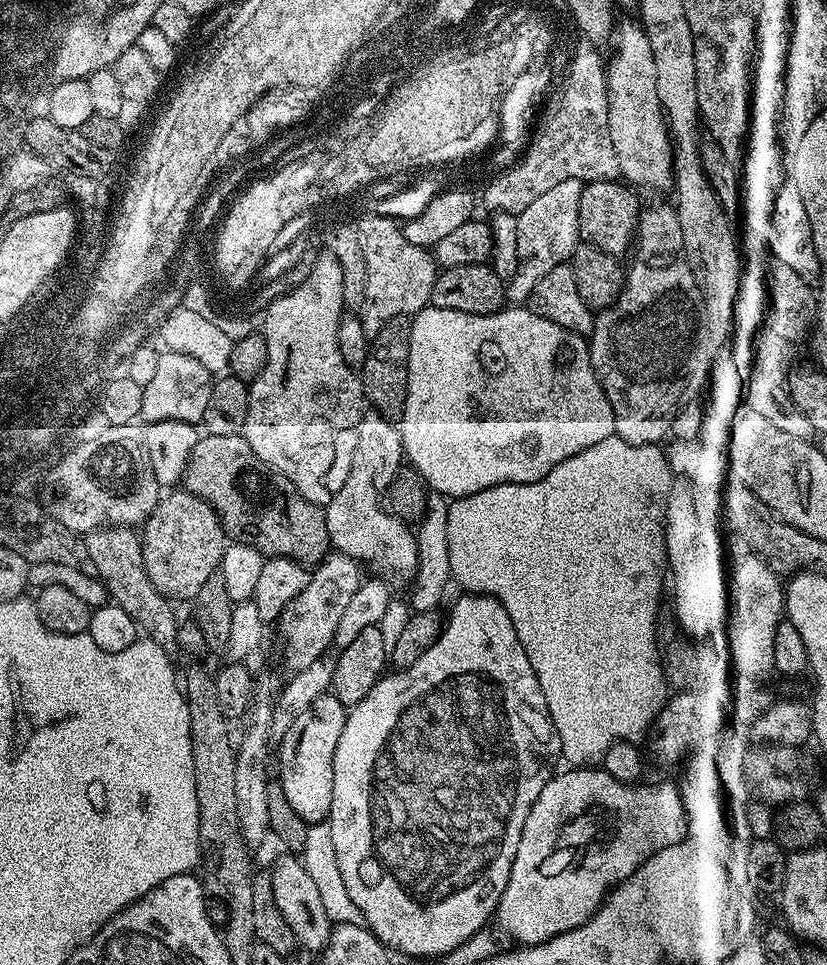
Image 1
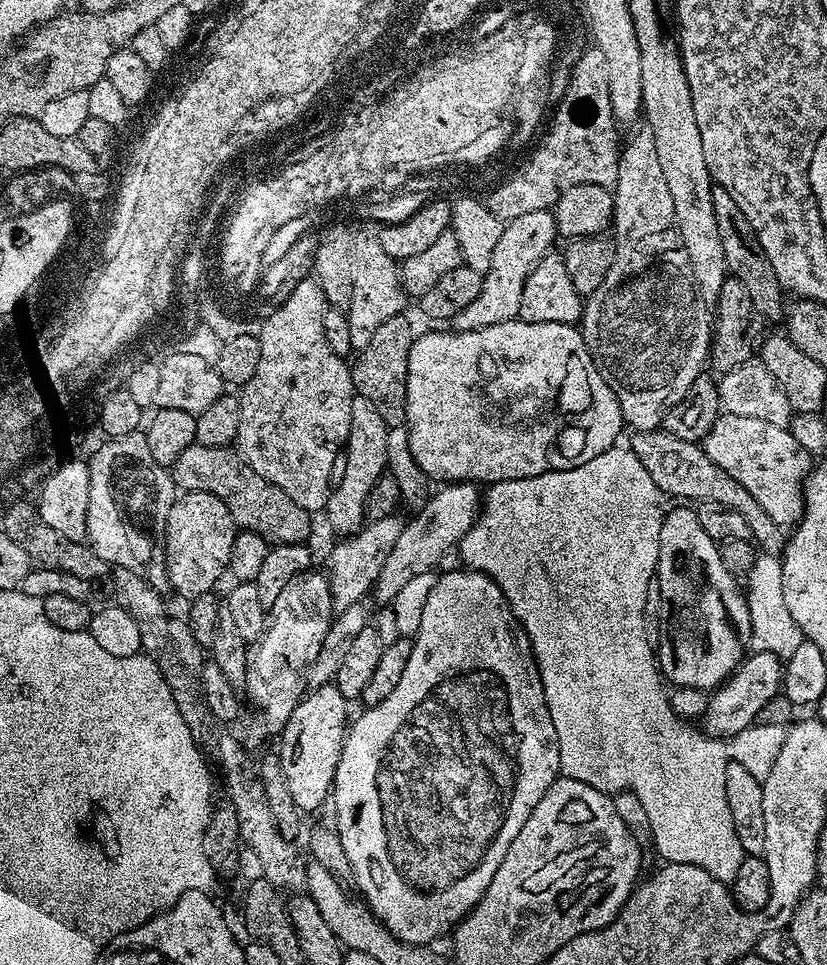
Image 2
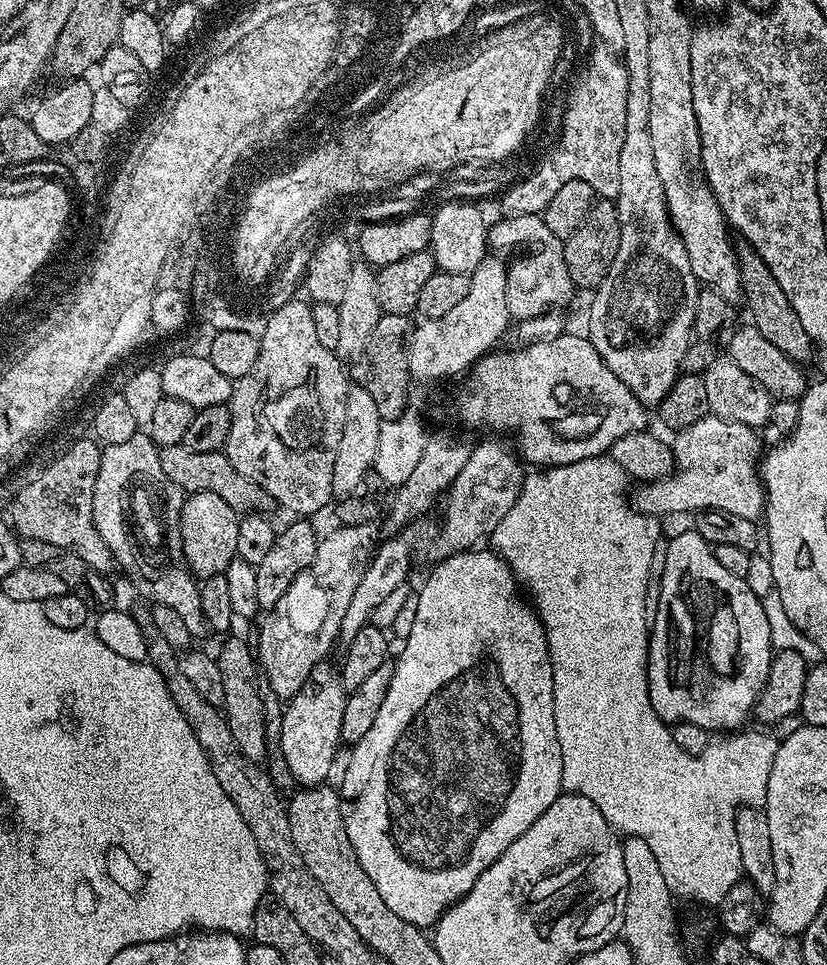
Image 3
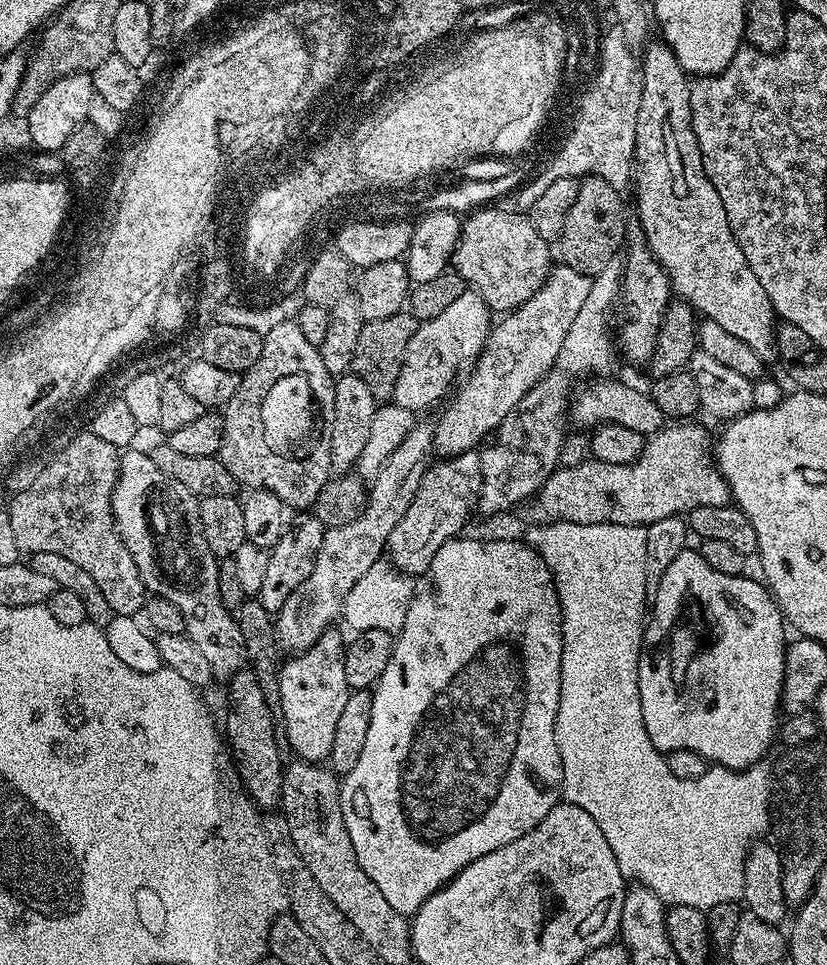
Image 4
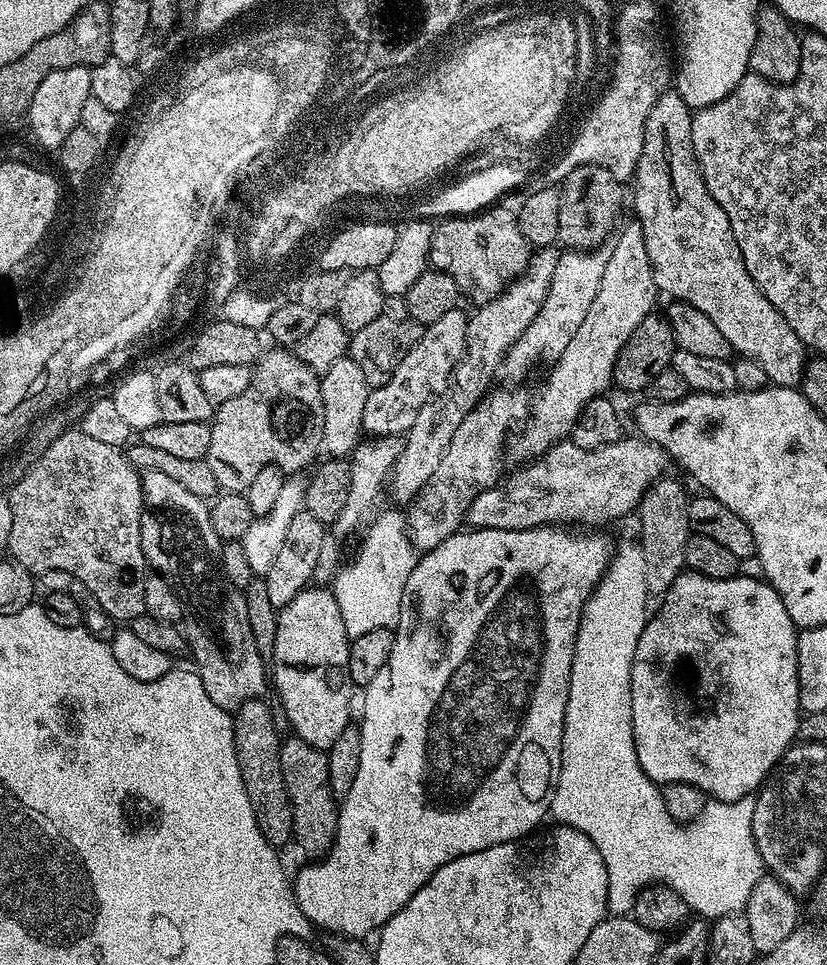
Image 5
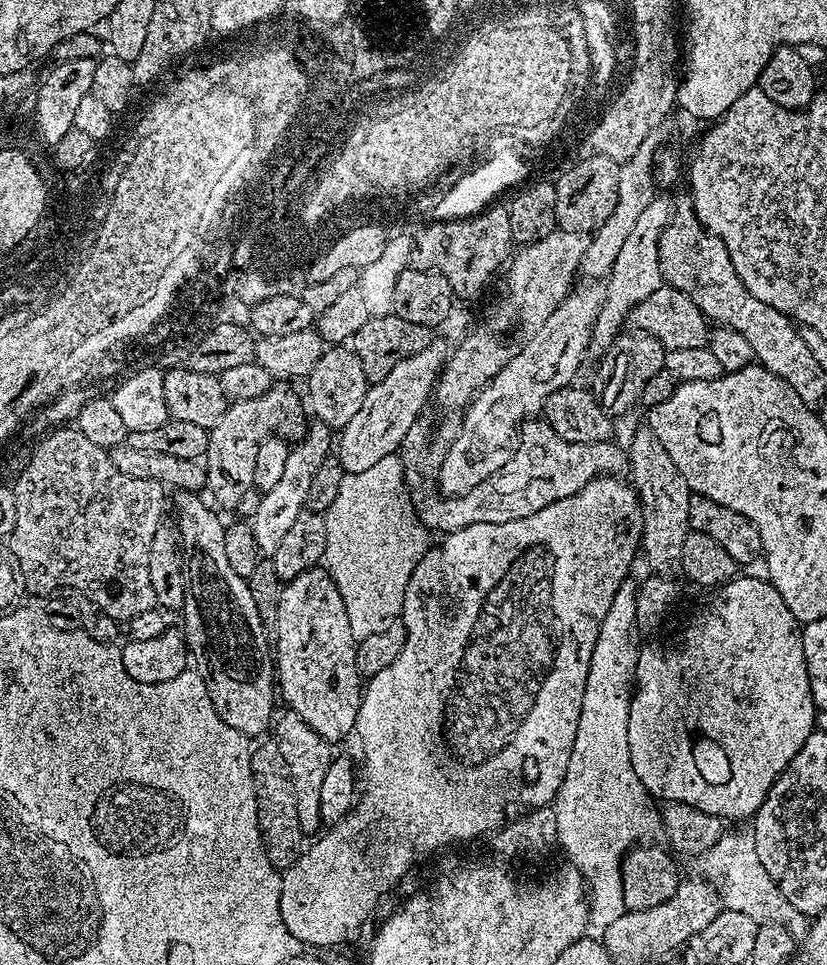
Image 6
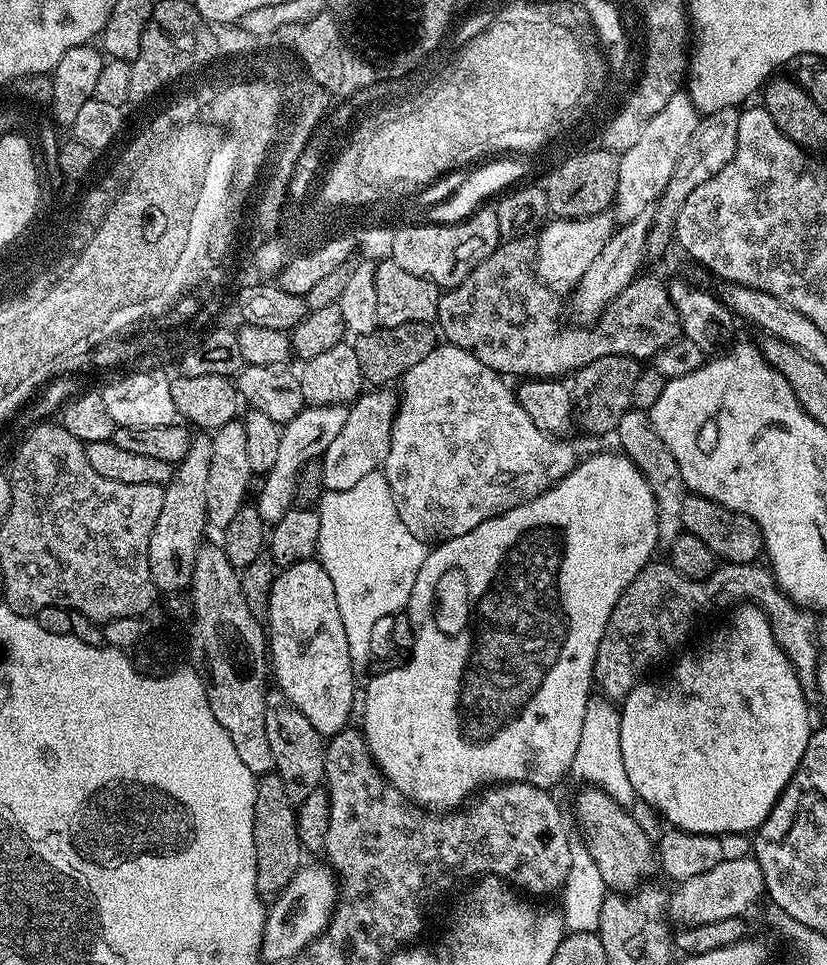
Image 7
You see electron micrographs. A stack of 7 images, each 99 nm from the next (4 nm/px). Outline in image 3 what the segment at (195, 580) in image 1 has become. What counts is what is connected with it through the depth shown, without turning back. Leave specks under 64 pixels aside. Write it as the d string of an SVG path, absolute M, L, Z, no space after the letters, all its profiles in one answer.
M193 492L187 497L180 511L178 521L178 543L184 551L184 562L188 571L197 578L223 573L230 566L232 560L237 559L238 534L240 533L240 516L233 508L226 506L222 498L213 492Z

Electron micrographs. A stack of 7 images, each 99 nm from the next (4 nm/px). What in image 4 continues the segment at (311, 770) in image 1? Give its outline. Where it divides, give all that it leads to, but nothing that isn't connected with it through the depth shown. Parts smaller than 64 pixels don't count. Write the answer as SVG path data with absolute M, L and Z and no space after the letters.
M329 630L316 639L305 652L293 655L288 661L280 664L280 693L282 694L282 736L297 752L304 762L324 762L328 760L330 750L334 746L334 730L338 726L338 717L346 707L346 698L350 691L346 682L346 666L344 665L345 637L340 637L336 630Z

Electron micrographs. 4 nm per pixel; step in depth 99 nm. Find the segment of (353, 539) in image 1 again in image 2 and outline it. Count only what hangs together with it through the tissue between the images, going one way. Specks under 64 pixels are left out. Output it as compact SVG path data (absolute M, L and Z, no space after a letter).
M353 395L350 418L352 419L350 434L348 435L346 451L342 456L344 473L341 476L339 473L334 487L329 491L326 509L329 526L334 531L340 532L341 537L350 536L353 532L360 531L366 520L364 515L366 494L370 494L370 486L374 486L374 482L378 482L378 478L385 475L388 467L387 436L389 427L382 418L382 414L378 414L377 408L370 402L370 398Z

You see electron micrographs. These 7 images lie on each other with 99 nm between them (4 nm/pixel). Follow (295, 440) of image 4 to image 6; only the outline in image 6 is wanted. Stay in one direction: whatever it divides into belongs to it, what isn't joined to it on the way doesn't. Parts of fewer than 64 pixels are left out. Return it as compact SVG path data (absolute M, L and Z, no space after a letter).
M273 383L258 398L246 398L229 403L218 418L218 422L208 433L208 454L206 457L206 471L208 473L207 491L212 491L212 496L224 508L234 508L244 500L244 495L252 488L252 467L256 457L258 438L299 438L306 431L306 408L302 403L302 396L292 388L287 388L287 383Z

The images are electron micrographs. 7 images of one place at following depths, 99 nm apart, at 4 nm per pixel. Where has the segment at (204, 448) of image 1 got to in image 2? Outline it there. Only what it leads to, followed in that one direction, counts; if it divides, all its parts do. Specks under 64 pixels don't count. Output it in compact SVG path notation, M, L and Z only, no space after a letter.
M192 444L170 465L172 481L177 489L194 492L209 492L222 502L226 502L226 510L230 510L230 518L234 518L237 529L246 532L257 532L269 545L302 544L312 532L313 517L286 490L278 490L274 482L266 482L262 474L255 472L244 461L239 451L231 447L202 446Z

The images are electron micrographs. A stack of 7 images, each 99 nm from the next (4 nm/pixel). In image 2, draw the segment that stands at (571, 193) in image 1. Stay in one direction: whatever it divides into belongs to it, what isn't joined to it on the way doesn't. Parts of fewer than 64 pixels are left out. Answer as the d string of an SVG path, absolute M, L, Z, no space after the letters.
M549 209L530 210L530 214L518 214L518 218L507 221L494 248L489 270L483 273L482 291L474 302L470 302L470 306L466 306L466 310L452 317L451 327L455 331L465 332L517 319L526 278L534 271L537 262L553 251L555 240L558 240L556 217Z

